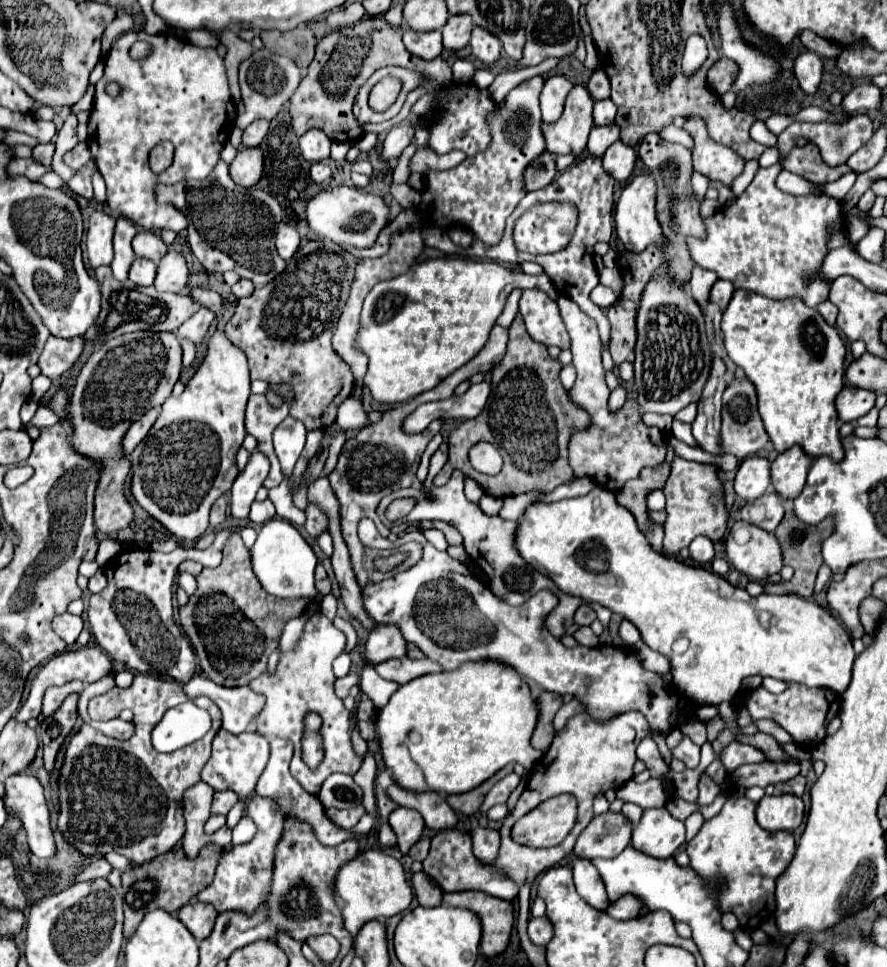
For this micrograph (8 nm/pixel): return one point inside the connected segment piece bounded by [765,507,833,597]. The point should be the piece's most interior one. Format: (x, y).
(801, 545)

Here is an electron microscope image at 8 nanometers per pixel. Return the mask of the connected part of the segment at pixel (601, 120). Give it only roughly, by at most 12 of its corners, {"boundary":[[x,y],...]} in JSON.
{"boundary":[[611,99],[595,101],[595,125],[607,125],[617,115],[617,105]]}

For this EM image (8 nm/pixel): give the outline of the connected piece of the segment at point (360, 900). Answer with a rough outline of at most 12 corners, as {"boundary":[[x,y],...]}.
{"boundary":[[373,849],[339,869],[353,939],[405,911],[413,889],[395,857]]}

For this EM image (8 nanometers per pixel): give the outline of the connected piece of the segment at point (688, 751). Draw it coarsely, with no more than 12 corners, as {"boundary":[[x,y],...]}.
{"boundary":[[687,735],[671,755],[687,767],[699,765],[699,745]]}

